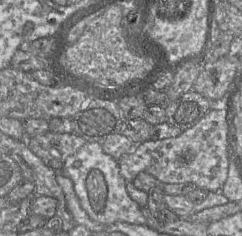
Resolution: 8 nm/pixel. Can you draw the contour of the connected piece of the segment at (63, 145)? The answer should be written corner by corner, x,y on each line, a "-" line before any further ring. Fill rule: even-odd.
53,133
27,137
28,148
54,171
62,171
66,159
76,153
86,141
75,133

